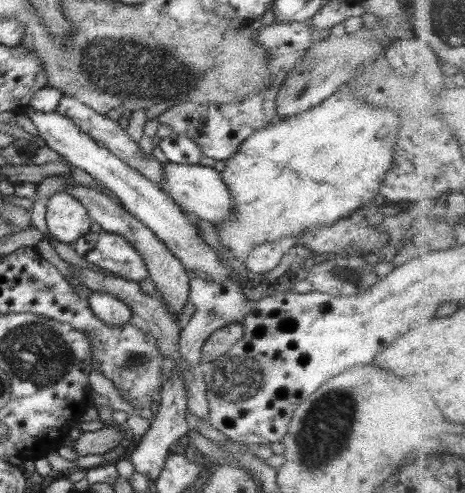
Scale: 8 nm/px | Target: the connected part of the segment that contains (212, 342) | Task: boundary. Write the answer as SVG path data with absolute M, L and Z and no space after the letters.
M233 322L216 329L202 345L200 351L202 364L208 365L218 357L224 356L224 353L227 353L228 349L242 338L242 335L243 328L240 323Z

